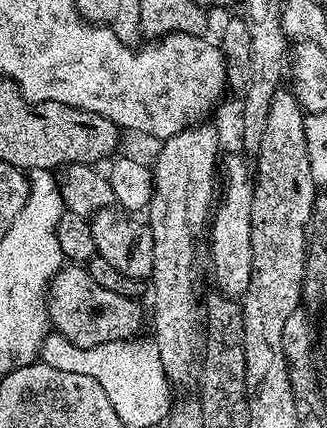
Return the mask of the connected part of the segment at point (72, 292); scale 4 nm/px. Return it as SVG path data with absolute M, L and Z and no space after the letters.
M67 263L56 273L51 280L51 287L47 290L47 316L54 330L65 339L69 339L75 345L81 347L93 347L94 345L108 345L110 341L129 341L136 336L135 333L145 325L145 313L139 310L140 302L133 297L125 295L113 295L113 291L105 291L93 275L82 264Z

